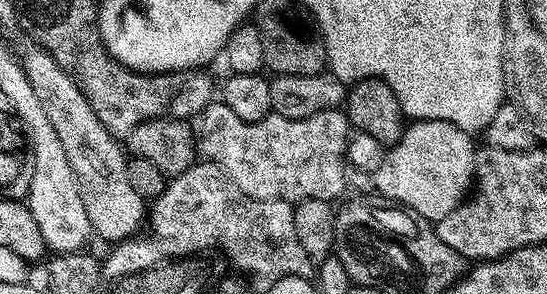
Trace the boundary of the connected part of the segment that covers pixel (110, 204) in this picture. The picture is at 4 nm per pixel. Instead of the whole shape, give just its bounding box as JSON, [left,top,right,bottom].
[16,38,148,244]

